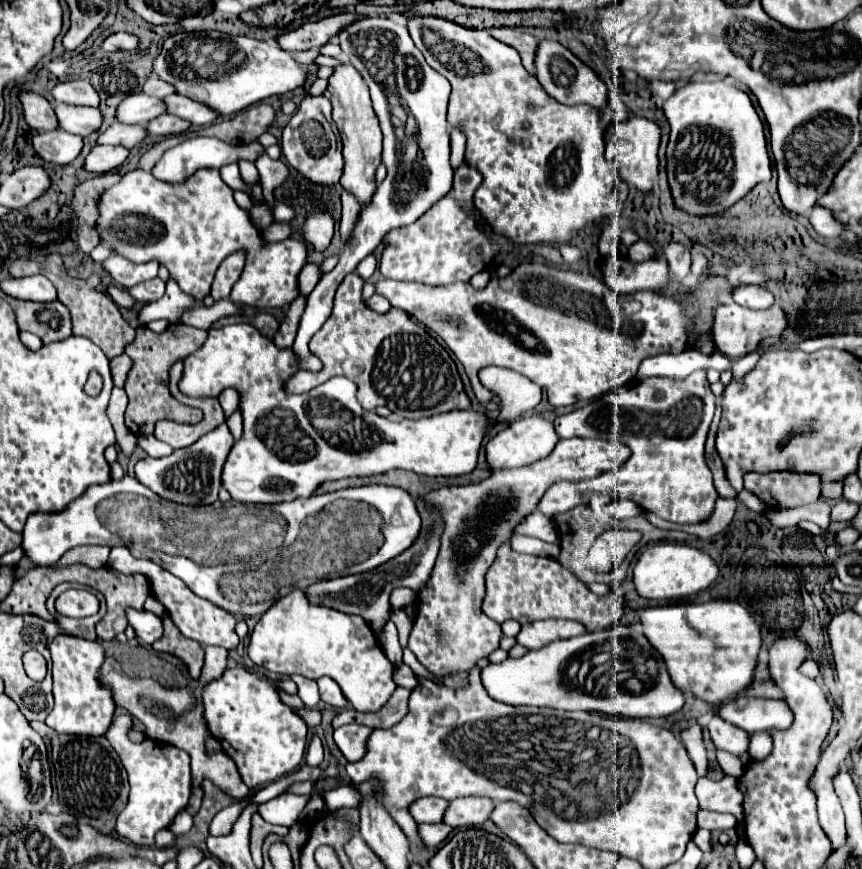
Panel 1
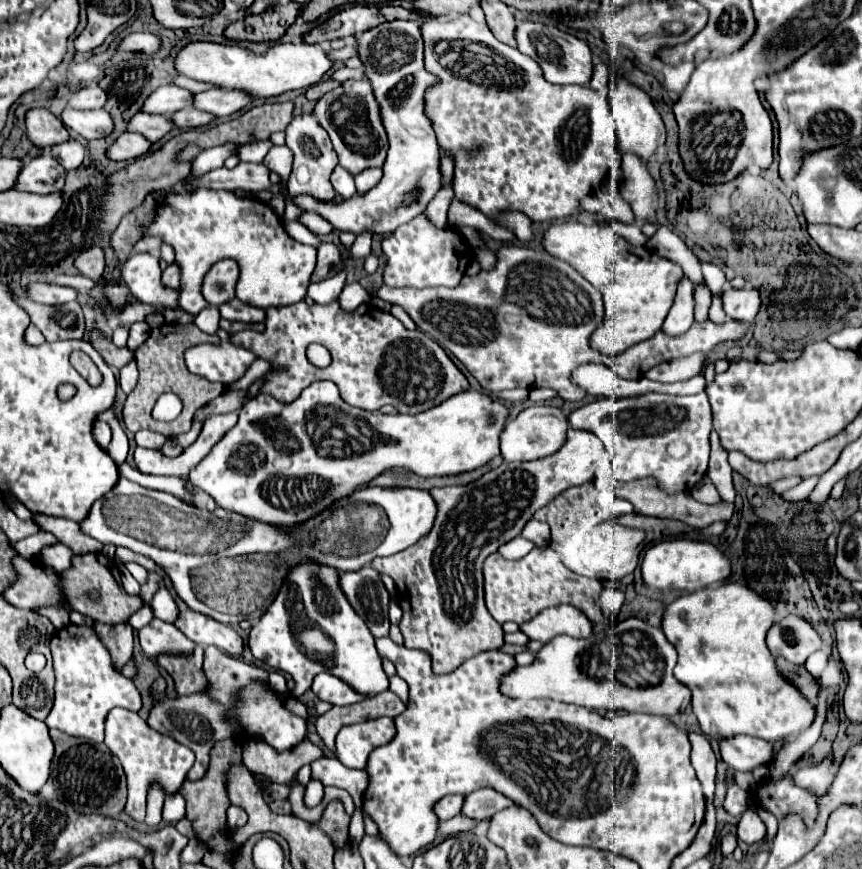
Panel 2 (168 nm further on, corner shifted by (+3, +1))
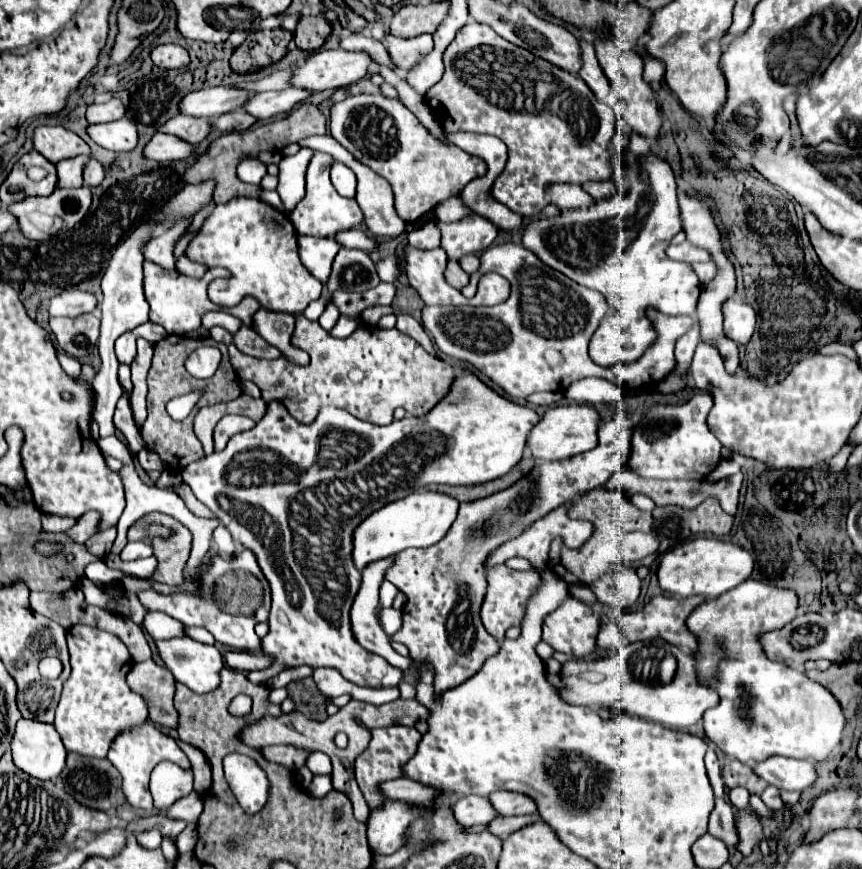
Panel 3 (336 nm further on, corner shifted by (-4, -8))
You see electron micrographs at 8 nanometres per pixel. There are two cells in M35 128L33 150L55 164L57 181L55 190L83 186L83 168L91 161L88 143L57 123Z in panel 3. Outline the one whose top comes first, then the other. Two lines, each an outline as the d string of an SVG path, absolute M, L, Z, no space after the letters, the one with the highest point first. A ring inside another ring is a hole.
M47 123L35 128L33 135L33 150L55 164L59 160L74 158L80 155L91 155L88 143L78 135L57 123L46 126Z
M80 155L55 162L57 181L55 190L83 186L83 168L91 161L91 155Z

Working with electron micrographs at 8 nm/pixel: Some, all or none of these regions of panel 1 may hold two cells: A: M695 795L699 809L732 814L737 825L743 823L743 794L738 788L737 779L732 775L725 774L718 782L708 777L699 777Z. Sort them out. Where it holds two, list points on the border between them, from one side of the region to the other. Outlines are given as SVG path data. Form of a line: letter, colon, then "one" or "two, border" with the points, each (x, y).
A: one

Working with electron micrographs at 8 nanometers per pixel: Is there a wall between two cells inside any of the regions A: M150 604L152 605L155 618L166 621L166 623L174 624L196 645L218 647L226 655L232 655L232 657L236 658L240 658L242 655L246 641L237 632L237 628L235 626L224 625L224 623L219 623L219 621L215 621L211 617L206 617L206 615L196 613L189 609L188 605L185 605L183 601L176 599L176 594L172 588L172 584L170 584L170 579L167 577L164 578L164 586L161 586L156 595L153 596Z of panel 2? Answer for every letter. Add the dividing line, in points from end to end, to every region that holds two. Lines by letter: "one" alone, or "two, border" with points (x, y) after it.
A: two, border (163, 586), (174, 598), (174, 602), (178, 607), (179, 614), (174, 624)

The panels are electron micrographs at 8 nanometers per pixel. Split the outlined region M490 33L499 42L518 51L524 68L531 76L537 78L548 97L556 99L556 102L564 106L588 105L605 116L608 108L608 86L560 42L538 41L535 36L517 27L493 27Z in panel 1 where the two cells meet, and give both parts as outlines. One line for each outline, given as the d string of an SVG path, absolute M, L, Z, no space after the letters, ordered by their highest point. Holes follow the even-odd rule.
M493 27L491 36L518 51L524 68L531 76L535 76L535 57L539 41L535 36L525 33L517 27Z
M539 40L535 67L535 77L548 97L556 99L556 102L564 106L588 105L605 116L608 108L608 86L560 42Z

